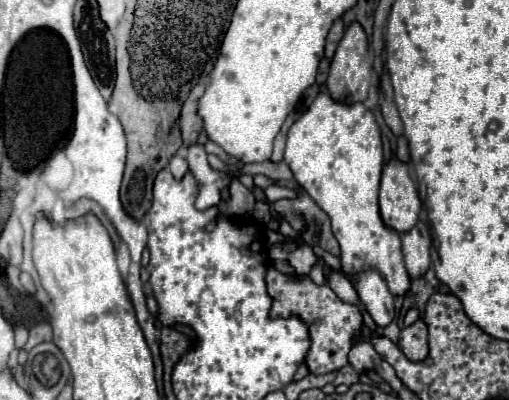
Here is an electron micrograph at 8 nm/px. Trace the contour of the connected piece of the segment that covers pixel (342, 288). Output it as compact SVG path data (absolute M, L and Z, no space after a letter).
M332 273L328 285L334 289L334 293L336 293L342 301L360 305L360 301L358 301L358 293L356 293L356 289L352 287L352 283L344 277L344 273Z

